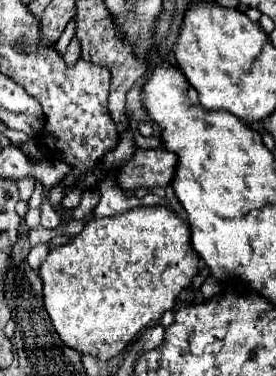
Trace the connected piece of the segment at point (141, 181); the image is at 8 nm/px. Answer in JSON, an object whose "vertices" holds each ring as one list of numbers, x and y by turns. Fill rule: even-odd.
{"vertices":[[138,149,120,169,118,185,122,189,168,187,176,171,176,153,168,149]]}

